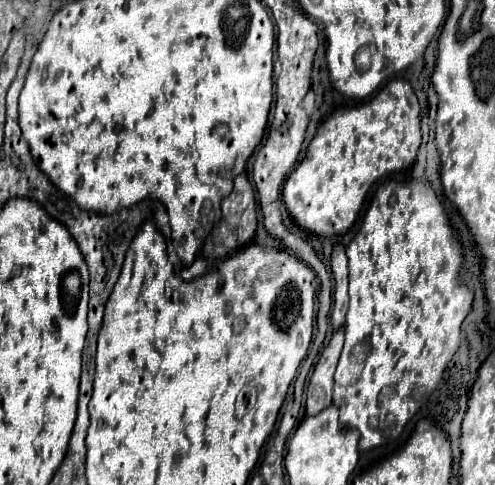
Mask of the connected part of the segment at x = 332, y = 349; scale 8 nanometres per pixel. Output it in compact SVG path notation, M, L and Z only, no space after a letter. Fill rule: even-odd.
M338 330L318 358L318 364L306 388L306 416L314 416L332 404L332 384L334 384L336 364L342 352L342 342L344 342L344 330Z

